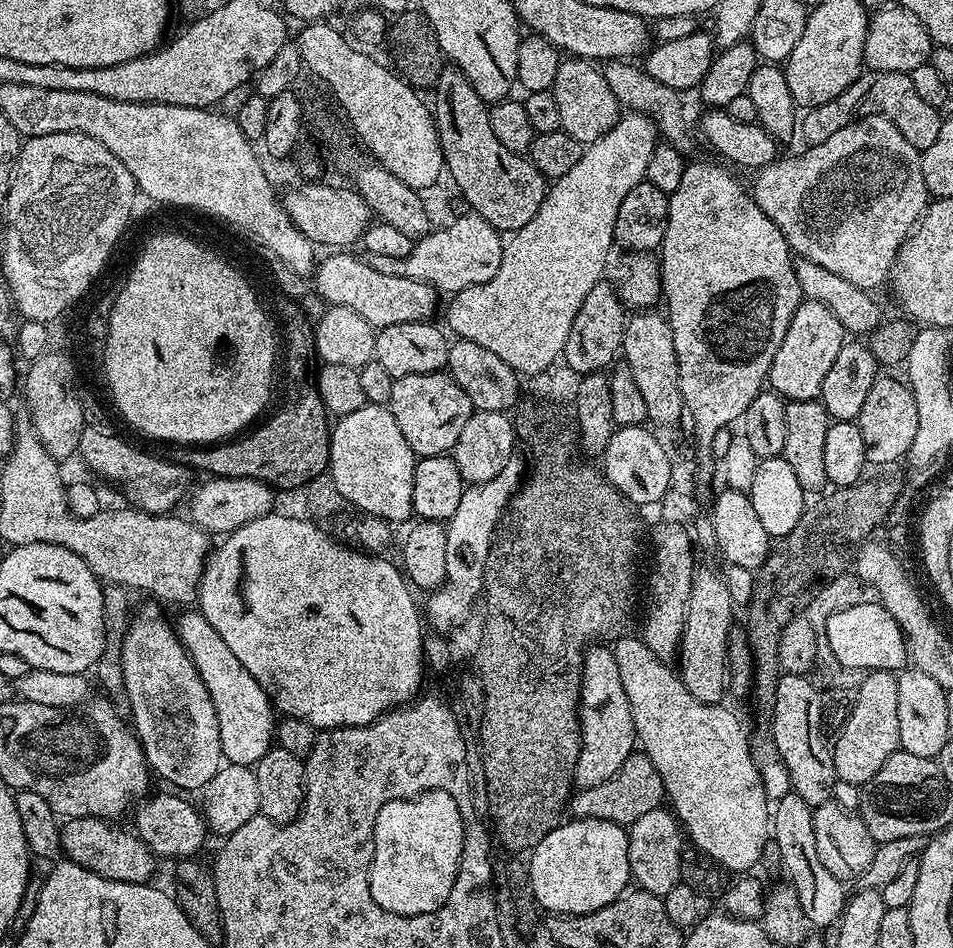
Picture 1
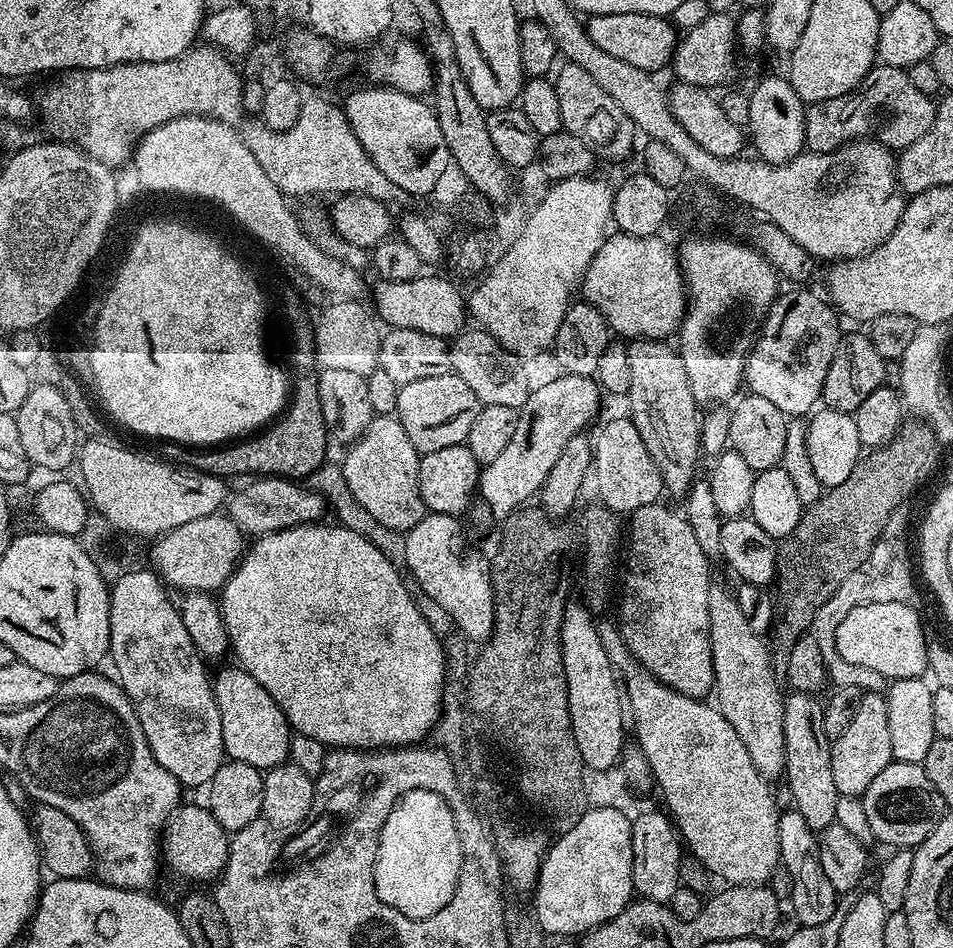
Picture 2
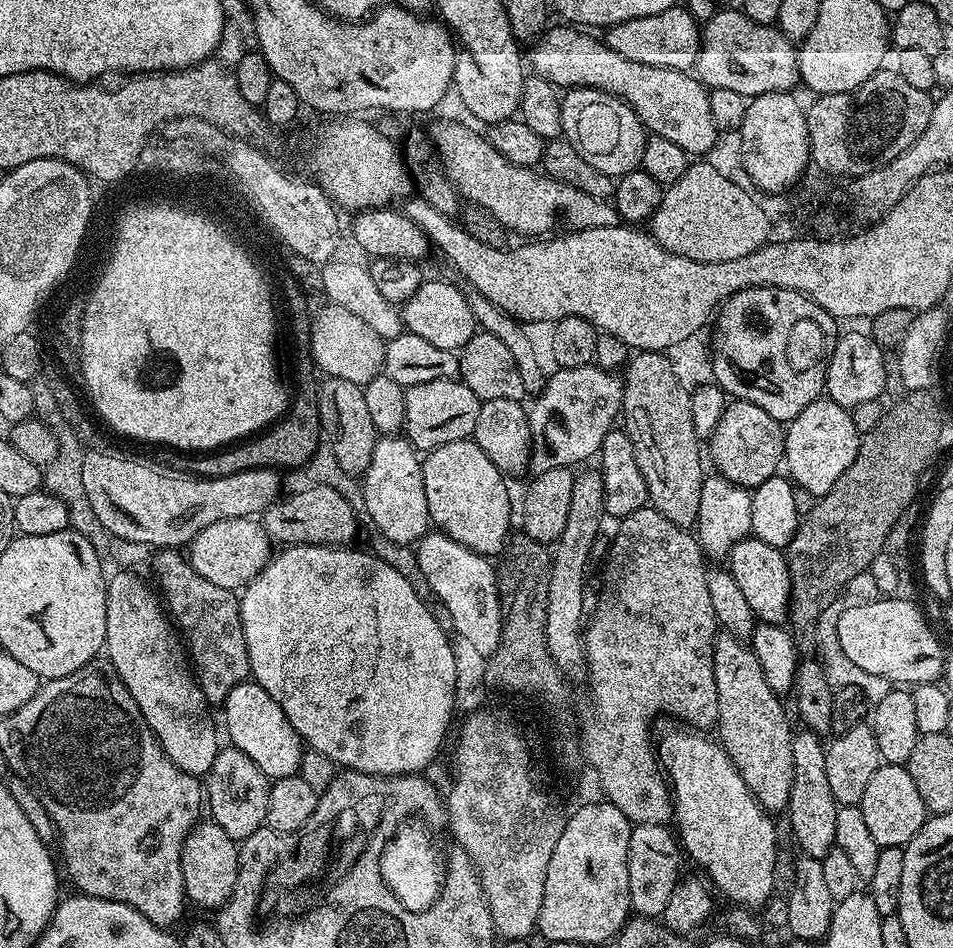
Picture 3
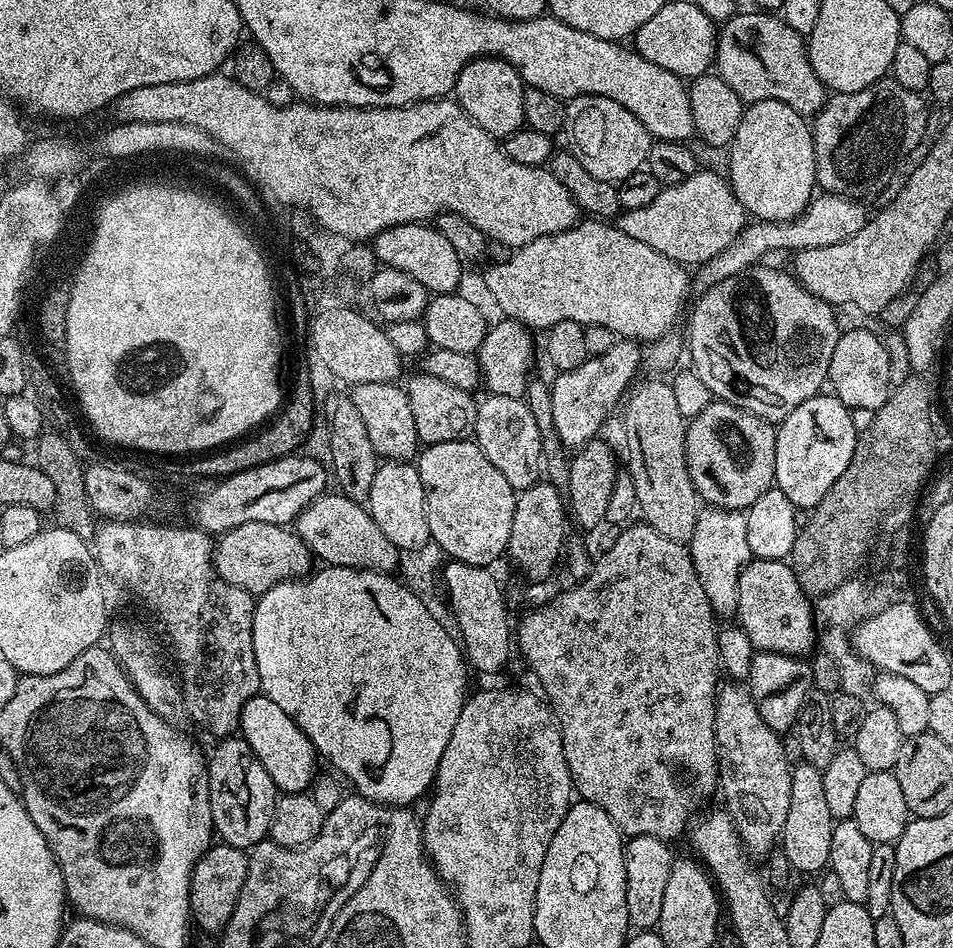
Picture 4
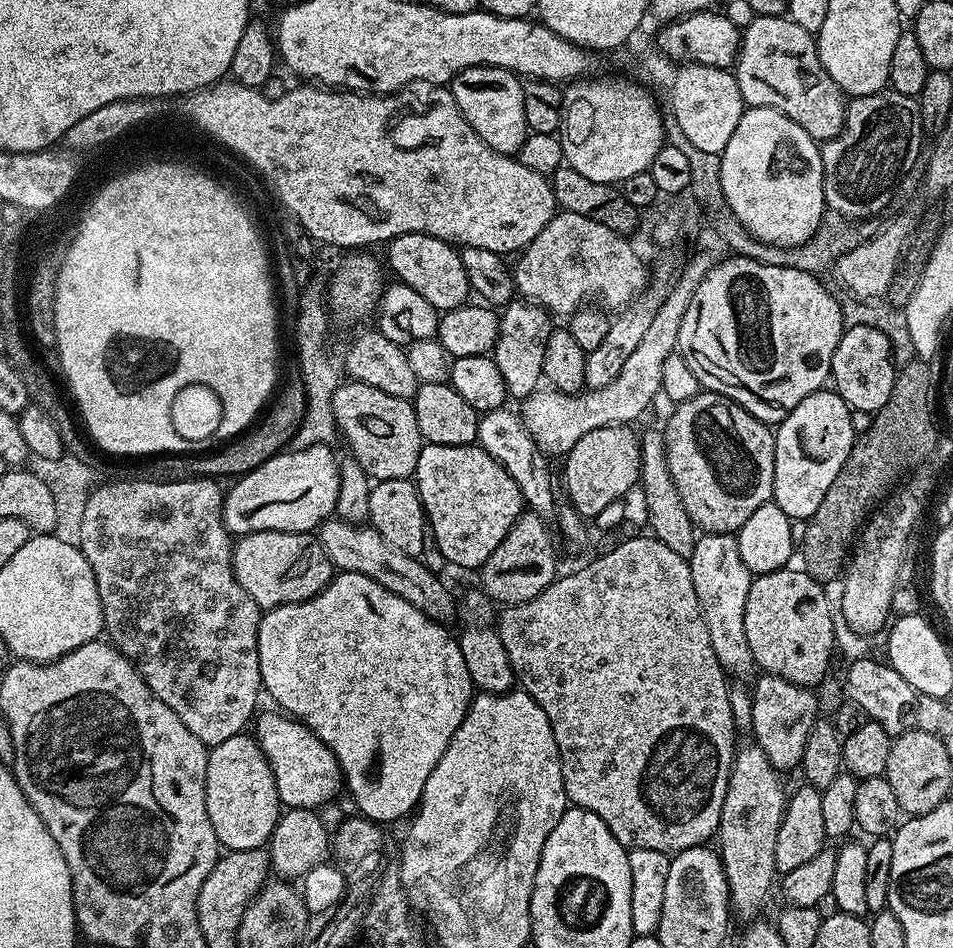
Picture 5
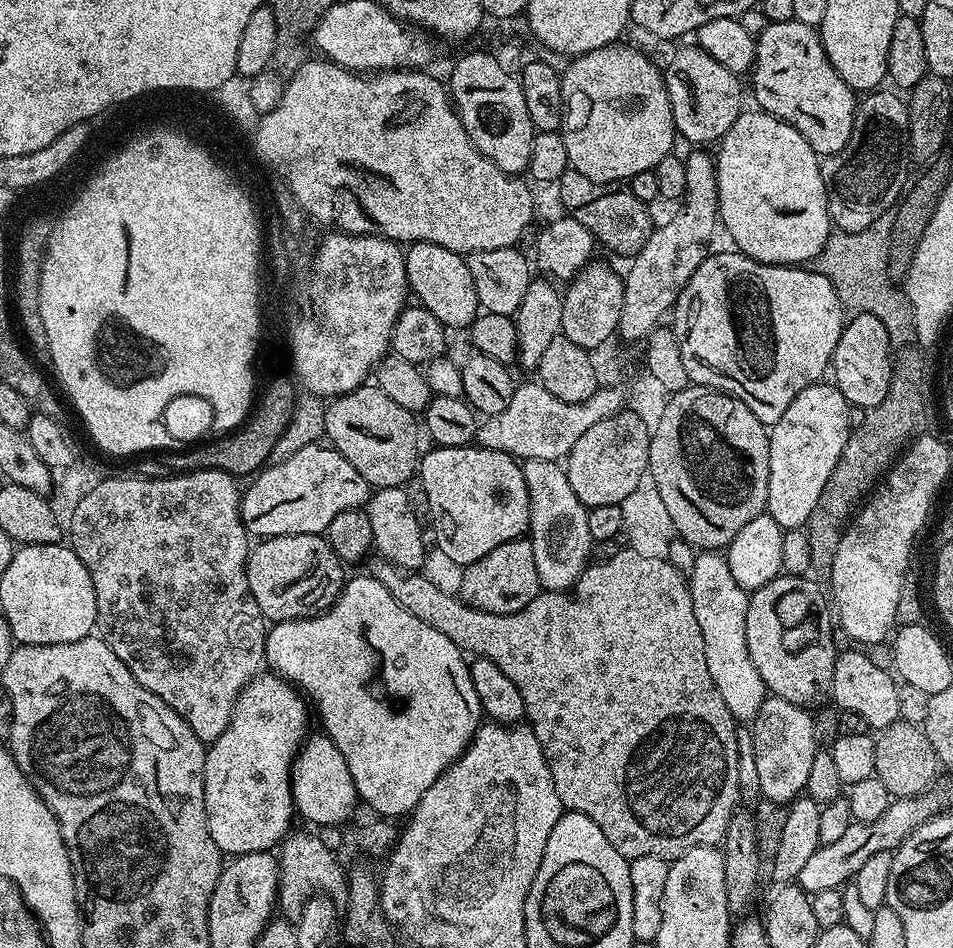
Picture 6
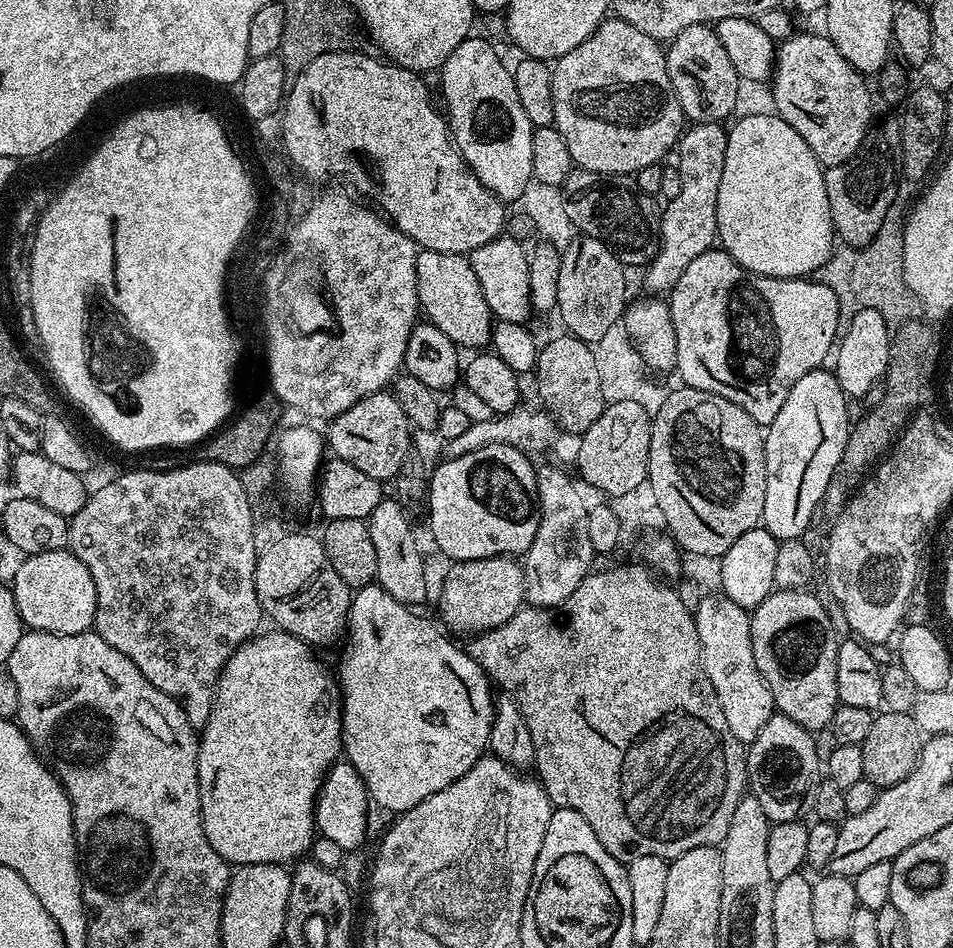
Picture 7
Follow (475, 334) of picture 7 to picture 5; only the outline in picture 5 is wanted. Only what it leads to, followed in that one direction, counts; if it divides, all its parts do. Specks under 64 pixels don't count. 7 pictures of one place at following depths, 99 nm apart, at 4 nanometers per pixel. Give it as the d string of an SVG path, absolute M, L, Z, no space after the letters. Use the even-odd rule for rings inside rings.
M402 234L398 238L389 240L386 245L388 251L387 267L397 281L422 294L430 306L443 314L469 299L470 289L466 270L462 266L459 251L449 241L439 240L430 234Z

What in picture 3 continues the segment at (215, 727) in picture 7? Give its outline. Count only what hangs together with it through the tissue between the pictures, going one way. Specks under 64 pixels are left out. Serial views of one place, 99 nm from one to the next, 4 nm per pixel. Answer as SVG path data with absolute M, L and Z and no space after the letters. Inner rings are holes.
M231 746L221 747L220 752L214 758L214 766L206 774L206 808L212 811L211 819L230 838L237 842L244 841L246 837L265 827L268 818L268 789L270 781L268 777L250 762L250 758L242 750Z

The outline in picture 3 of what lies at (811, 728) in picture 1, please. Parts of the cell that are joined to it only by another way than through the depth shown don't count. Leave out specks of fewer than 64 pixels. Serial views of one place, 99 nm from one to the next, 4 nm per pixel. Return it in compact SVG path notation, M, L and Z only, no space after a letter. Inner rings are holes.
M800 730L792 737L792 748L794 780L786 807L788 824L792 827L797 846L801 848L799 851L821 861L836 842L834 818L838 807L834 794L830 794L830 782L826 779L826 744L815 732Z

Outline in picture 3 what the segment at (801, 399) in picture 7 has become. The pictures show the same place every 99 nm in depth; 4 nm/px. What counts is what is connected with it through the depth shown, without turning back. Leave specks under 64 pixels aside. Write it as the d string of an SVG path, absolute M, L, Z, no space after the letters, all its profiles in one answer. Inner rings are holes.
M827 398L815 400L810 402L810 406L806 406L806 410L802 410L802 414L787 421L783 467L799 491L809 492L817 498L825 496L834 482L842 478L850 462L854 462L861 439L861 433L856 431L849 409L838 406L838 402Z

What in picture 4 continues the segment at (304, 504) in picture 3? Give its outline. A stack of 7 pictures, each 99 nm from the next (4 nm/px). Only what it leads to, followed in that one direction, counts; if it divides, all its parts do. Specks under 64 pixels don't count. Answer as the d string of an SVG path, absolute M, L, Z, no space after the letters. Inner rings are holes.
M328 490L318 497L294 521L294 530L306 542L317 561L333 568L363 568L370 572L397 571L400 557L399 548L378 530L378 522L368 513L367 507L359 500L341 496L339 491Z

